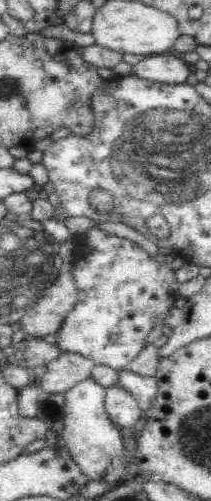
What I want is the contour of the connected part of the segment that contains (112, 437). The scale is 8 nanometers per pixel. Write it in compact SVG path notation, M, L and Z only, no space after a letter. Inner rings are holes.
M90 377L65 392L64 430L59 434L86 480L114 485L123 481L128 461L122 447L120 428L110 421L104 406L105 388Z

